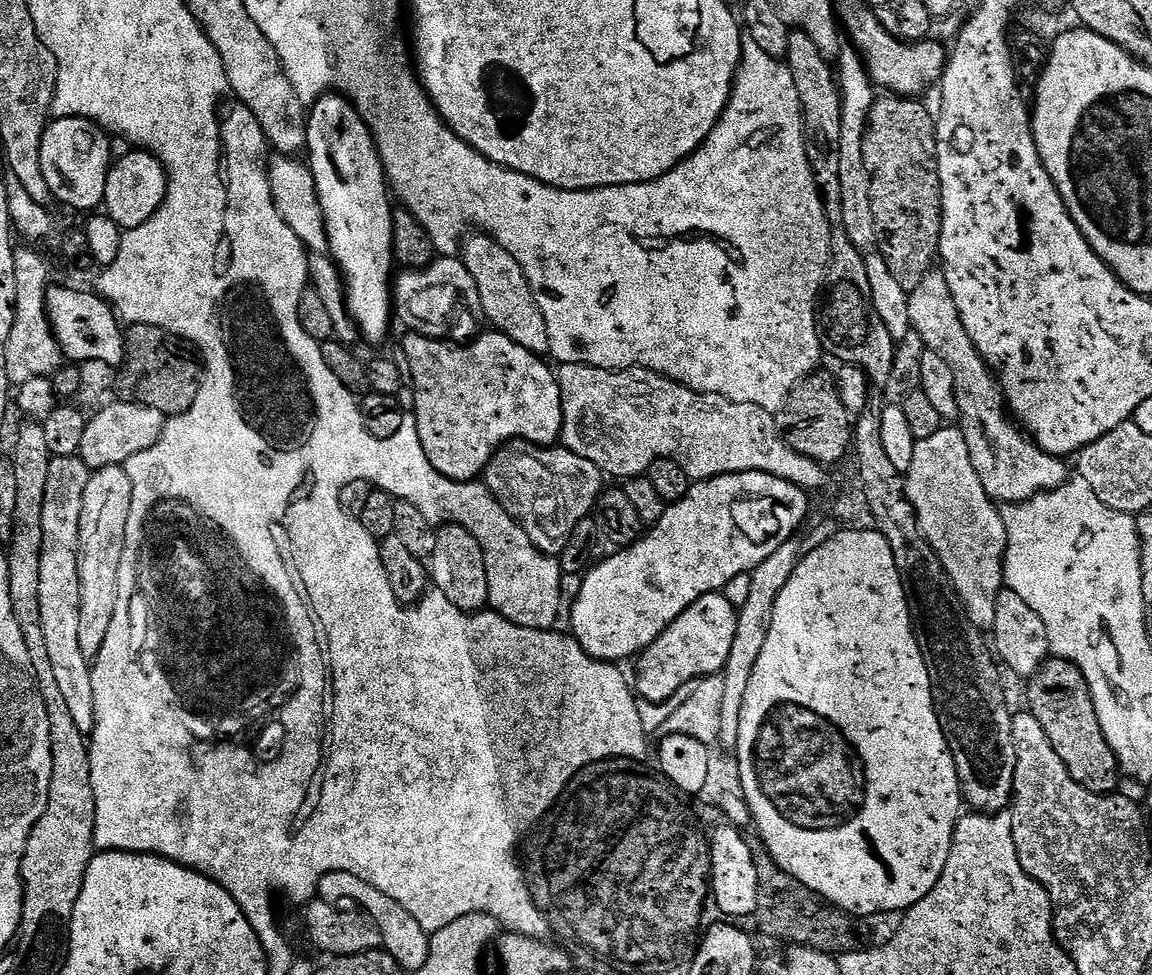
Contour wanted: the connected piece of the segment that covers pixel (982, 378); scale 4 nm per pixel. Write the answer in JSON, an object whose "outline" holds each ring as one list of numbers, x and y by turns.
{"outline":[[933,270,922,278,919,286,908,293,908,305,910,306,910,322,912,331,920,335,920,344,928,347,931,355,942,358,948,369,956,379,955,415,960,416,958,427,960,433,966,438,966,446,970,450,970,460,974,462,974,471,978,474,978,482,982,482,982,490,993,502,1001,505,1020,504,1024,500,1034,498,1040,492,1052,492,1058,486,1065,484,1070,478,1070,471,1063,459,1059,456,1046,454,1032,441,1031,436,1020,427,1019,423,1010,415,1004,399,1004,390,1000,387,999,379,988,367,988,363,982,358,978,346,966,334,966,326,962,326,962,314,958,314,958,306,954,306,954,294,950,294,950,286,946,282,943,271]]}

